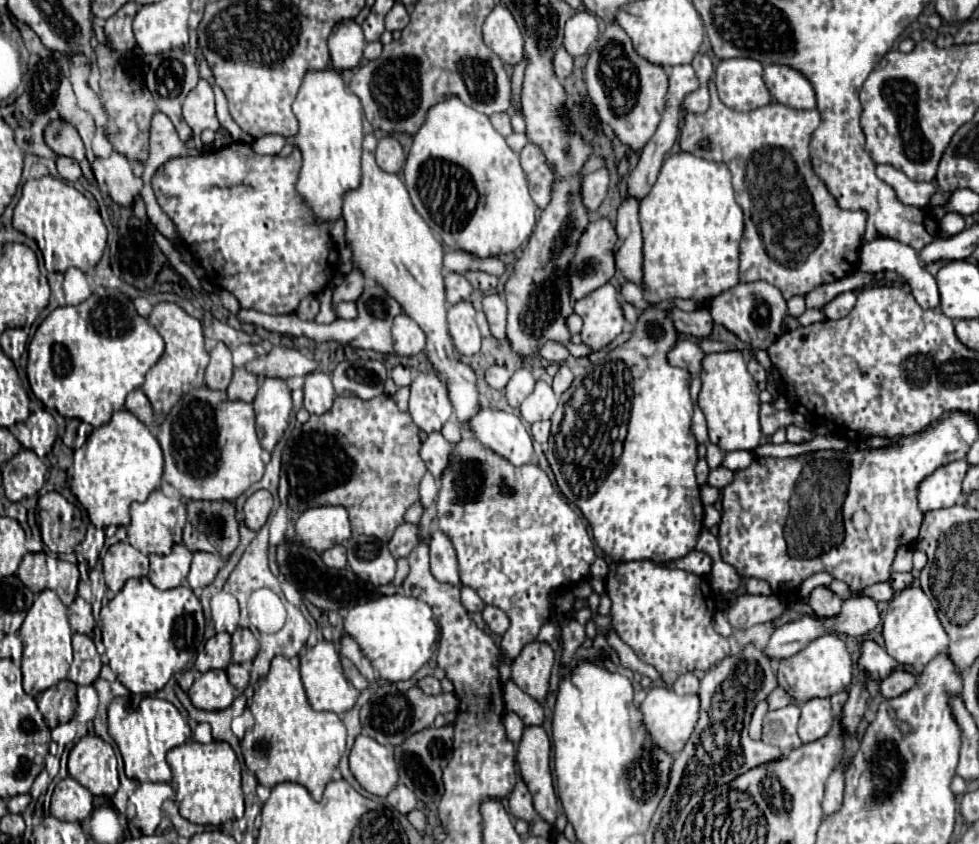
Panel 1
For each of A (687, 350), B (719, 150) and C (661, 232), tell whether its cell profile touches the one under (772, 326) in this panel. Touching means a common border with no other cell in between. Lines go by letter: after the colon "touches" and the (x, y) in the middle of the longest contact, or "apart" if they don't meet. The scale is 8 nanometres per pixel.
A: apart
B: touches (768, 283)
C: touches (720, 293)

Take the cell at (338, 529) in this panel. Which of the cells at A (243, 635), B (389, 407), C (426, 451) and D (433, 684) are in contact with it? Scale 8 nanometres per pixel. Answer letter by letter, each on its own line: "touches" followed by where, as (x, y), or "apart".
A: apart
B: touches (332, 505)
C: apart
D: apart

